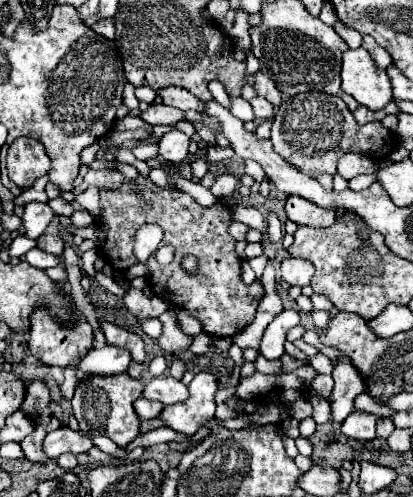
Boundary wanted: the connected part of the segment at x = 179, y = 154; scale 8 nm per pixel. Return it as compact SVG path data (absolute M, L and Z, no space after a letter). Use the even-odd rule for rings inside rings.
M172 128L160 140L160 158L172 164L178 164L184 160L184 156L188 156L188 144L190 144L190 138L184 132Z

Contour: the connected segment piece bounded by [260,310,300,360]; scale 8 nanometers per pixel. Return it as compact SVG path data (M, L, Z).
M282 310L266 328L264 338L260 342L260 354L268 360L280 358L284 354L284 340L286 340L286 332L290 328L294 328L296 324L300 324L298 312L296 310Z

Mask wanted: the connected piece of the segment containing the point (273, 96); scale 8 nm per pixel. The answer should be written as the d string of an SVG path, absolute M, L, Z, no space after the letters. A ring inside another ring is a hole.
M258 70L258 72L256 72L254 88L256 88L258 96L266 98L270 104L274 104L274 106L278 106L278 104L280 104L280 90L276 88L276 84L274 84L274 82L272 82L272 80L262 72L262 70Z

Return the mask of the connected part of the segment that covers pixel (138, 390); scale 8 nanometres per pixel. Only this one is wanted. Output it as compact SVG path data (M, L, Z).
M116 374L116 376L86 376L74 392L72 398L72 410L80 424L80 430L84 430L88 436L108 436L112 442L116 442L120 448L128 446L140 430L140 420L132 408L134 400L142 396L144 384L138 378L130 378L128 374Z

